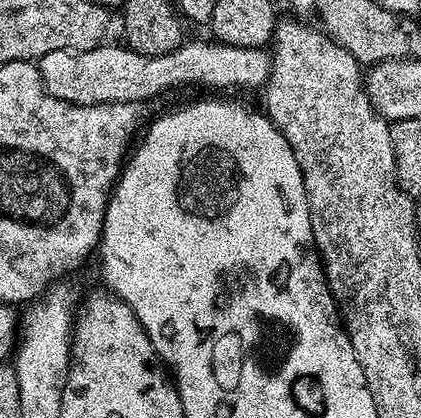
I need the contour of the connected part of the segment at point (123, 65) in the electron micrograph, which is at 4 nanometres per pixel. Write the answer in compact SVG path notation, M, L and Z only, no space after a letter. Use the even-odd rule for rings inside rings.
M213 39L209 41L185 41L178 49L167 54L139 54L126 45L120 47L88 47L82 53L74 51L54 51L47 55L47 78L44 84L50 85L51 94L62 99L65 95L99 95L95 91L95 83L103 79L103 71L107 71L107 79L111 79L111 87L107 87L107 95L115 95L116 102L140 102L157 94L161 89L181 83L199 81L213 87L227 85L243 85L245 87L264 86L271 71L270 54L260 47L231 46ZM75 79L79 79L79 87L87 83L87 91L79 91L75 87Z

